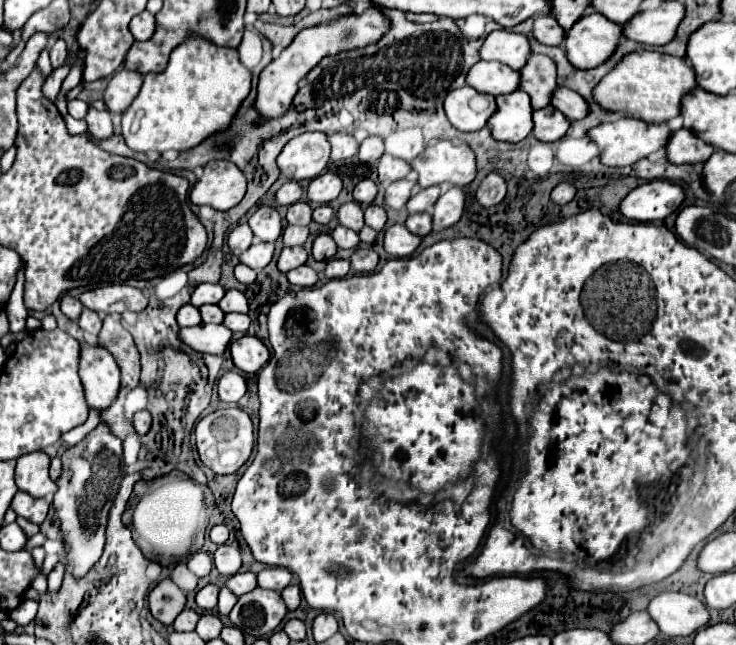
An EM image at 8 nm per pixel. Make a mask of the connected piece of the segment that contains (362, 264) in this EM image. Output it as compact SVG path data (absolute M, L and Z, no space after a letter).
M357 248L351 256L351 268L355 272L373 272L377 268L377 262L379 262L379 256L377 252L373 250L363 250L363 248Z

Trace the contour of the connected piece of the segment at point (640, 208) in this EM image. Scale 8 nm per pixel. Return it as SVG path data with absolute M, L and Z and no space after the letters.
M669 180L647 182L621 202L621 214L637 222L659 222L677 212L685 200L685 190Z

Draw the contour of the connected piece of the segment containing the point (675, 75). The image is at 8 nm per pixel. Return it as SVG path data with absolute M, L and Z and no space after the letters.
M641 50L641 52L633 52L629 56L623 58L623 62L619 62L595 88L593 92L593 102L613 110L613 112L627 112L627 114L635 114L637 118L645 120L645 122L667 122L669 118L679 116L681 110L681 100L685 94L691 94L697 88L697 76L693 74L693 66L689 66L689 62L685 58L677 58L677 56L669 56L669 54L661 54L661 52L649 52L649 50Z

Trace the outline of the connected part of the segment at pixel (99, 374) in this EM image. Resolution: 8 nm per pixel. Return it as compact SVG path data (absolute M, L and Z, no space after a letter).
M81 342L79 378L85 388L85 398L91 408L107 408L119 392L119 366L103 346Z

